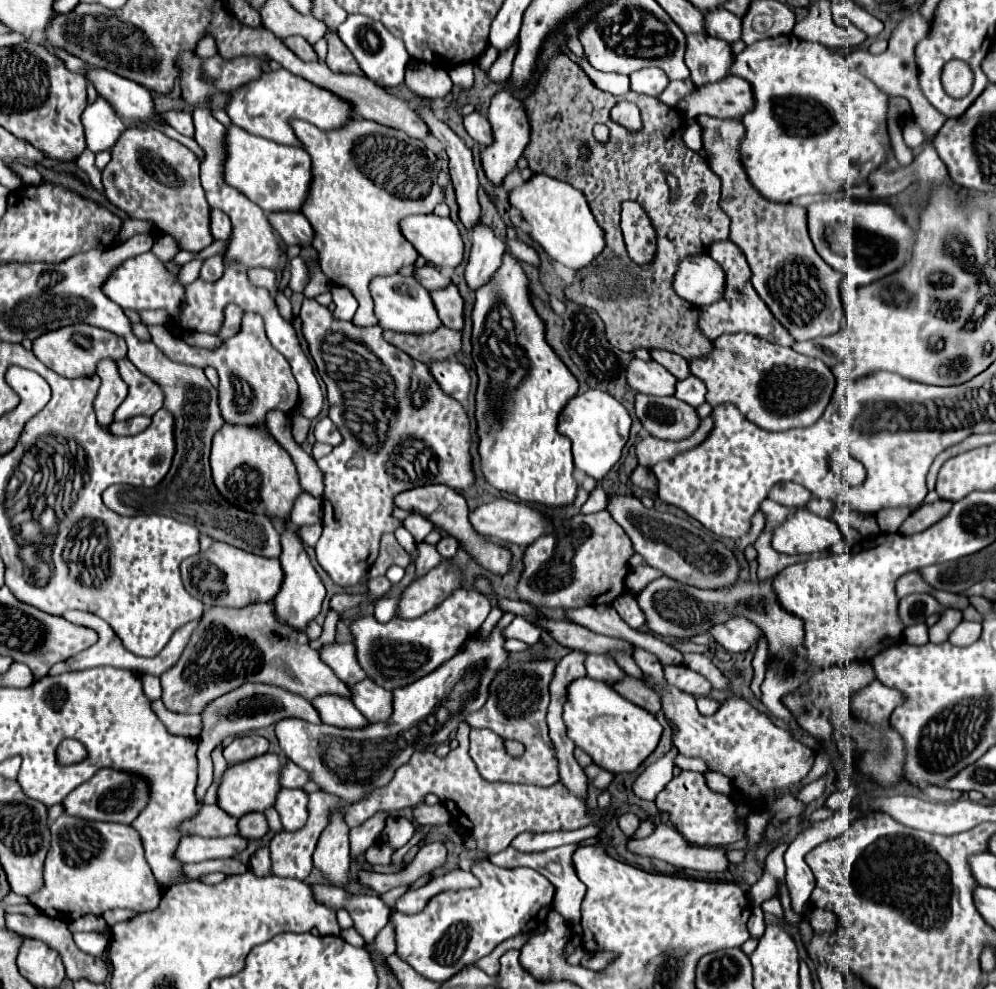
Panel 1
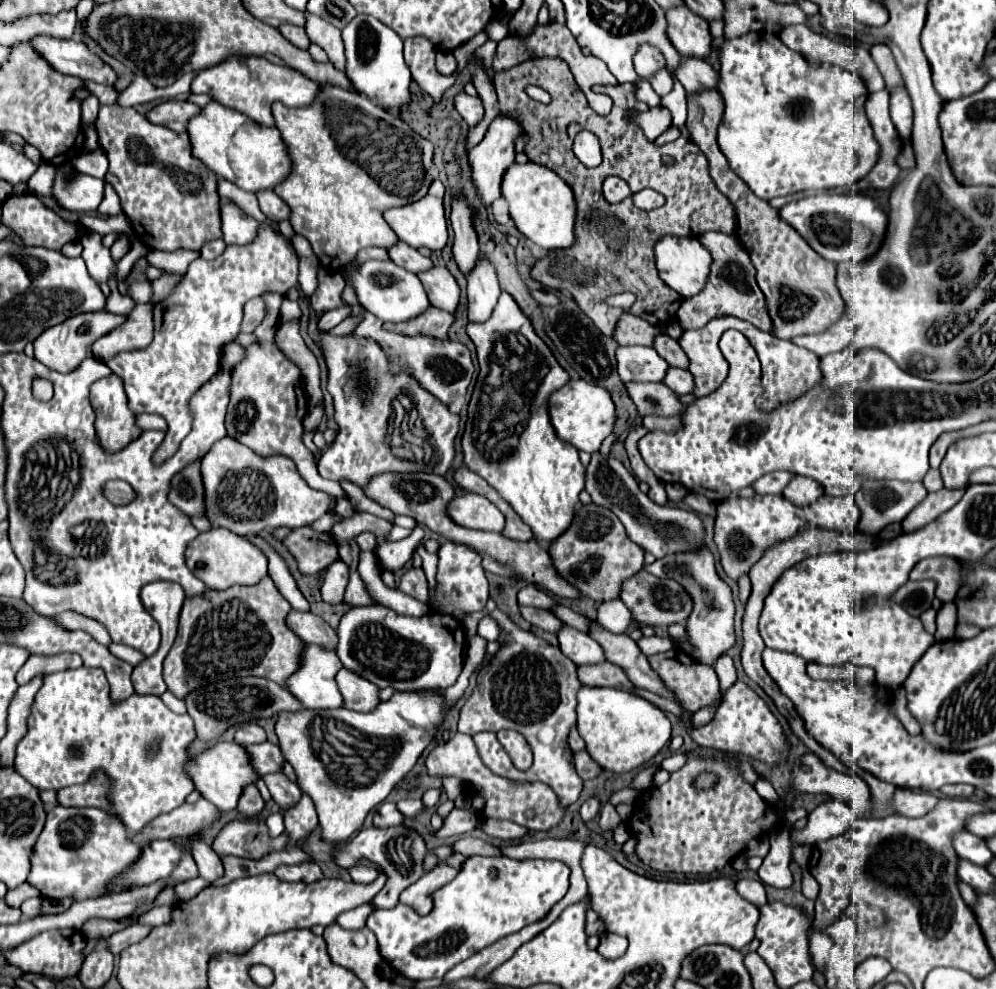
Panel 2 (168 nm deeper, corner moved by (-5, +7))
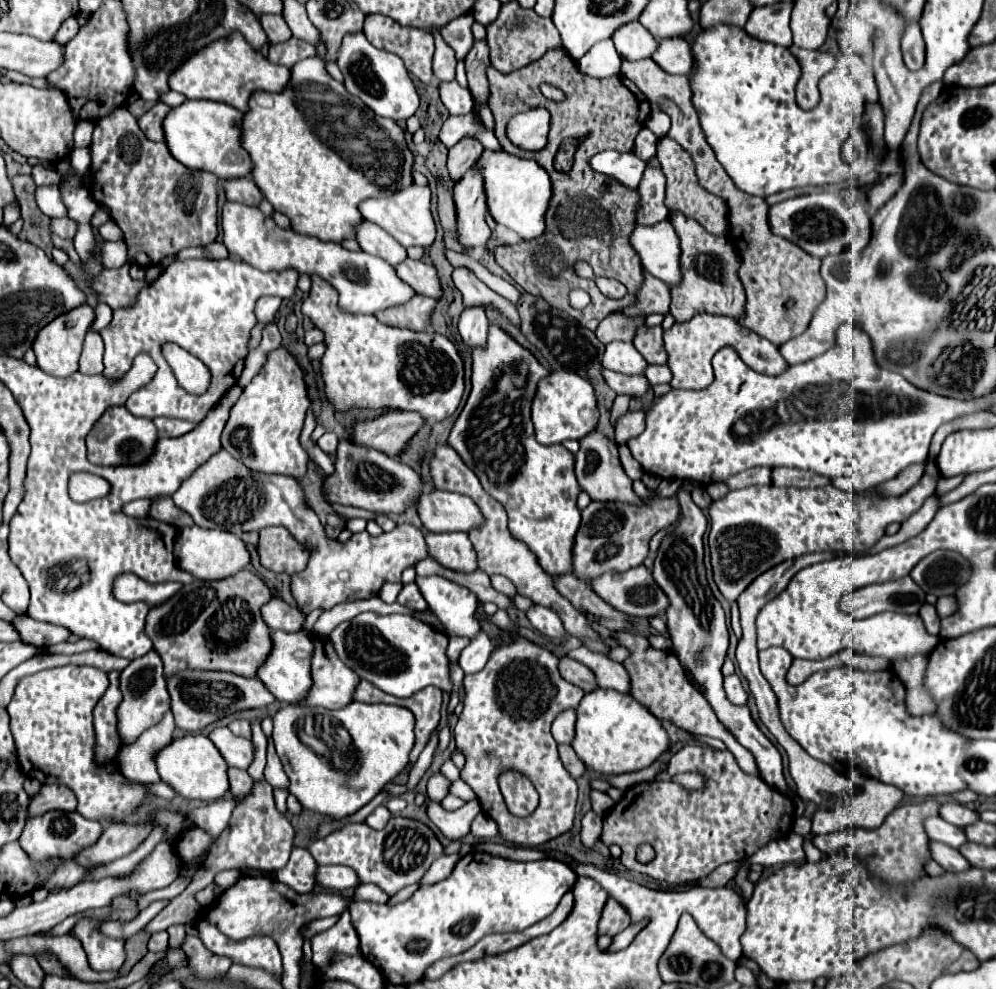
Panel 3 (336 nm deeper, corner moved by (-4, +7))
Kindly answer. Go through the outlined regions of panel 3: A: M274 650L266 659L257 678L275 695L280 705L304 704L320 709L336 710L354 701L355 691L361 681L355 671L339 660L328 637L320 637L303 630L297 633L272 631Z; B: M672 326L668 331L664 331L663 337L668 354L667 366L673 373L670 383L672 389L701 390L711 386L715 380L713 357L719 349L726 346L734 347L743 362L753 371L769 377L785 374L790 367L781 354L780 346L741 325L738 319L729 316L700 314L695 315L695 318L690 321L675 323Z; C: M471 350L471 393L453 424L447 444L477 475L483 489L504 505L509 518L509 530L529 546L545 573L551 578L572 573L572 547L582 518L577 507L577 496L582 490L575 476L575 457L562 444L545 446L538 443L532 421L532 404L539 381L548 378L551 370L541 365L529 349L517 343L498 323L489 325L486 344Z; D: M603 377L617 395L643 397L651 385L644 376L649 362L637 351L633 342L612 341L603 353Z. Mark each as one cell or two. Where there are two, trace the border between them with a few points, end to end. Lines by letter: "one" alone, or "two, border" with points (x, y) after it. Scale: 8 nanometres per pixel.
A: two, border (311, 633), (310, 637), (314, 647), (310, 660), (313, 685), (305, 702)
B: one
C: one
D: two, border (604, 368), (606, 367), (622, 374), (643, 375)

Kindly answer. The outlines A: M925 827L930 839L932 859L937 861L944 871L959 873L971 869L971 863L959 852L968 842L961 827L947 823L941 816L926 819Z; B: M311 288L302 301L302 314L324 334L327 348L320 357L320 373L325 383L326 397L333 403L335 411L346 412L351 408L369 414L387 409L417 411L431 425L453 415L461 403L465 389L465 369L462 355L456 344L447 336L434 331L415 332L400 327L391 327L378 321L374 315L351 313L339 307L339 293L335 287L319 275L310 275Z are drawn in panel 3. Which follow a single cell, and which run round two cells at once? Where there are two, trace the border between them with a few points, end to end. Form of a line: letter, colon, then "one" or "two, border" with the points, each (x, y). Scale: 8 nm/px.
A: two, border (930, 842), (932, 840), (939, 841), (958, 850)
B: one

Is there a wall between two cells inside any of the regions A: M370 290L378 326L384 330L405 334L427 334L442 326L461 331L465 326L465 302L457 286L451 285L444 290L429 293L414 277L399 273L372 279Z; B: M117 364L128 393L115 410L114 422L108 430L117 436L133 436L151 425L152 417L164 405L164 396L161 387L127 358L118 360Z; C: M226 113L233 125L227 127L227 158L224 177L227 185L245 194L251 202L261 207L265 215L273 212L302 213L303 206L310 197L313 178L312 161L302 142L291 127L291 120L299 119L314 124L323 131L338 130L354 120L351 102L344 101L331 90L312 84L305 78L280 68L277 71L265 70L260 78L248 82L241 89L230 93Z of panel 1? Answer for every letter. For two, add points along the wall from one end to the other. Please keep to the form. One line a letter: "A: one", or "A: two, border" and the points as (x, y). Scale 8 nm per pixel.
A: two, border (431, 293), (430, 297), (434, 303), (435, 312), (442, 325)
B: two, border (151, 417), (139, 414), (128, 419), (114, 421)
C: two, border (233, 125), (255, 135), (266, 137), (276, 143), (303, 148)

